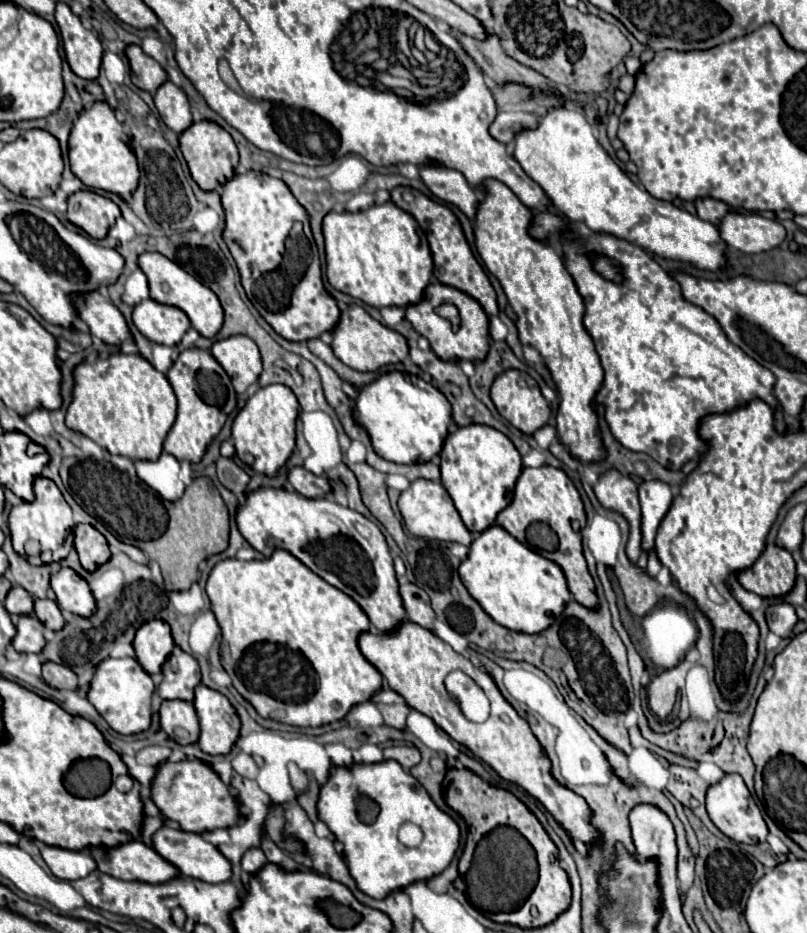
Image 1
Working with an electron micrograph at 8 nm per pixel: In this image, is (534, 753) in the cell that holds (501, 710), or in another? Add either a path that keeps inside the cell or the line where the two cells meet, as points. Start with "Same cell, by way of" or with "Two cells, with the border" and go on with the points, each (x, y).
Same cell, by way of (510, 713), (531, 747)

